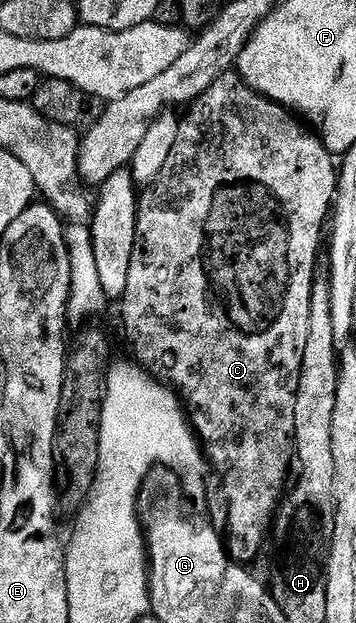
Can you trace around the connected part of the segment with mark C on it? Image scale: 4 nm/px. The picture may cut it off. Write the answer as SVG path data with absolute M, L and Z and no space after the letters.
M238 71L221 74L221 78L217 78L205 94L194 100L186 112L187 117L184 115L179 121L177 143L173 145L173 154L169 154L169 162L165 162L159 177L139 200L137 242L133 246L133 263L129 265L129 283L121 301L123 328L127 331L127 340L135 351L134 359L139 367L160 384L174 389L185 405L189 423L209 465L205 489L210 523L221 530L228 556L247 566L250 560L258 558L263 543L269 540L273 521L289 488L287 475L293 472L297 386L301 382L301 362L305 358L305 342L309 338L311 295L317 279L315 263L319 260L319 243L325 240L323 223L326 220L328 223L339 191L339 168L336 157L310 127L304 126L288 109L268 96L253 91L240 78Z

